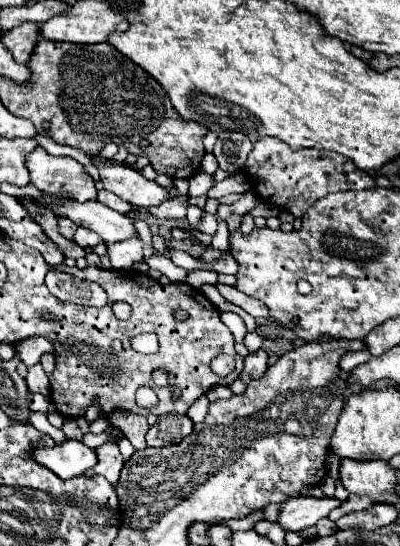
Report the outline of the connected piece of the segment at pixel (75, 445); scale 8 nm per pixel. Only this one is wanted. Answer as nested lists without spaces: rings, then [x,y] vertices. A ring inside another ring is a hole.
[[[65,440],[51,448],[33,448],[31,458],[63,480],[83,474],[97,462],[95,450],[91,450],[79,440]]]

